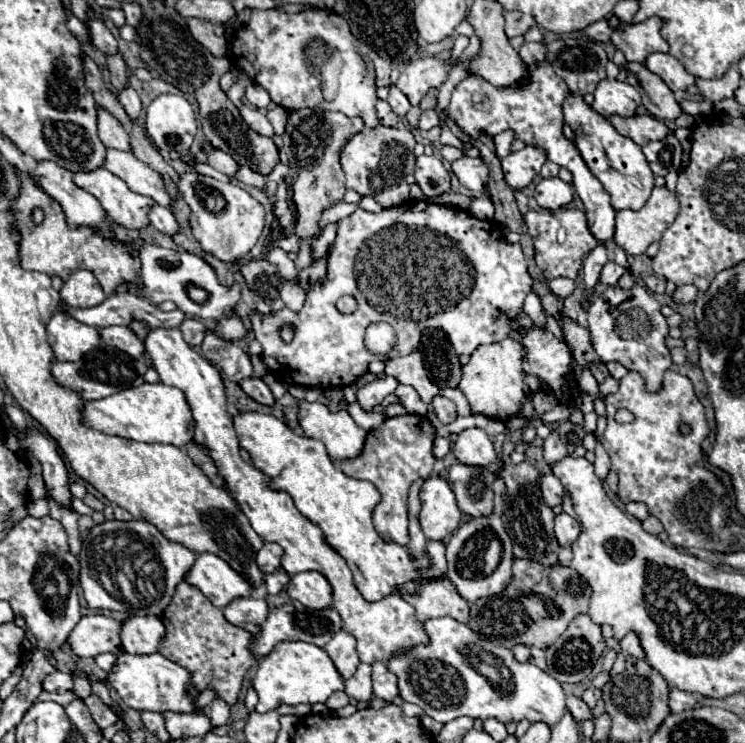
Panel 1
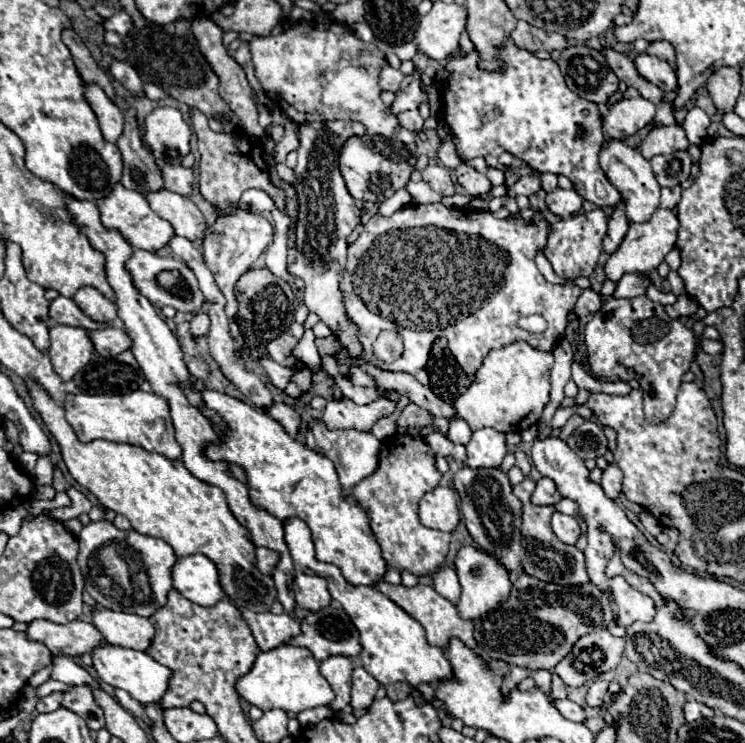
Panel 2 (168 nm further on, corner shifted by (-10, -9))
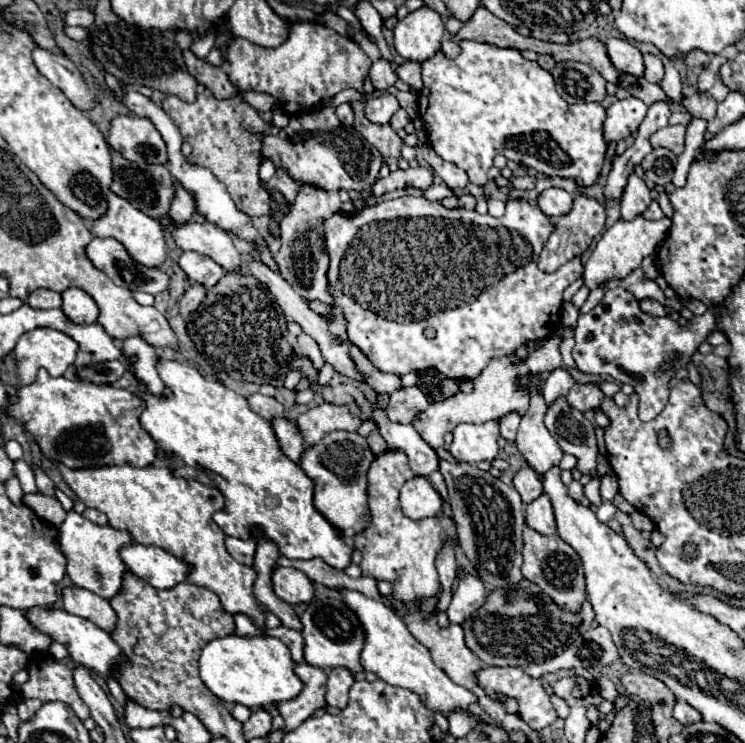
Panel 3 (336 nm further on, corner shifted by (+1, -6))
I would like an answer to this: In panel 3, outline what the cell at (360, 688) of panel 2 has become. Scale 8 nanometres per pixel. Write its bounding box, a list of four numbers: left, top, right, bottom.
[326,667,356,709]

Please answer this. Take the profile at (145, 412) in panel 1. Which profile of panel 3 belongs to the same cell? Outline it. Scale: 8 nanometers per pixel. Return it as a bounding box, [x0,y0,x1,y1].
[8,369,158,469]

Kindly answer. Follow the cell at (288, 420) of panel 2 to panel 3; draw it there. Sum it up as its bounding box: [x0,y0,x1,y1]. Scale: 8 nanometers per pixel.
[272,417,304,461]

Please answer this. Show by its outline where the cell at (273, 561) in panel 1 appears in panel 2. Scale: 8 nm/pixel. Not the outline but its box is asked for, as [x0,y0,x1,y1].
[255,548,279,574]

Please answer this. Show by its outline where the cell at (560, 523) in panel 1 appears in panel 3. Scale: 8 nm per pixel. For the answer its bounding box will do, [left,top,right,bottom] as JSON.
[526,495,556,535]

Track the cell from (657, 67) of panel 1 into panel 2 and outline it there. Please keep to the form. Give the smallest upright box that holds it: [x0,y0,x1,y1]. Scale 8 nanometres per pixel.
[633,54,677,92]

